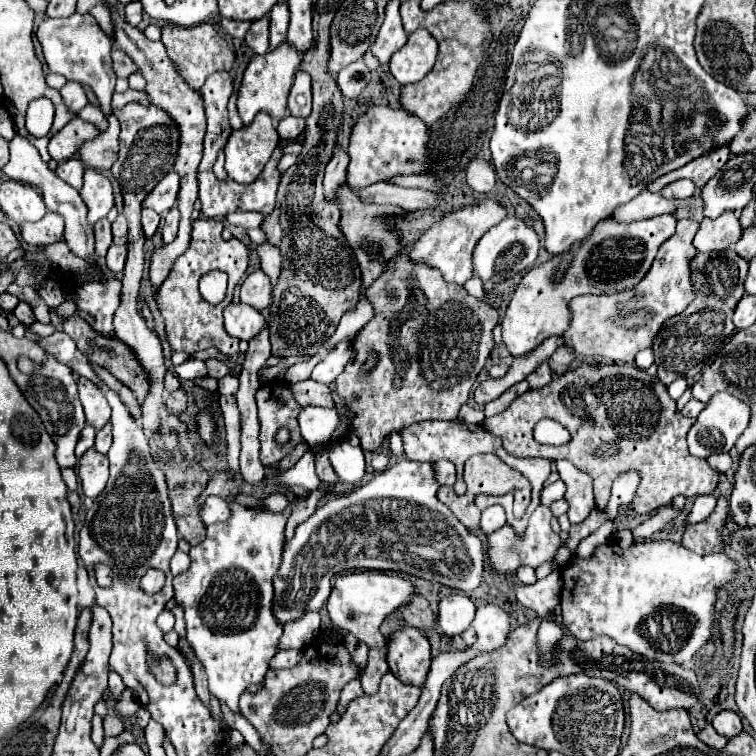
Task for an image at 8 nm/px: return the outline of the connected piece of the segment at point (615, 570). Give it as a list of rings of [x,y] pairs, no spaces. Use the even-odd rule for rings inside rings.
[[[608,540],[596,546],[590,558],[570,558],[562,566],[562,620],[570,634],[578,640],[590,640],[592,636],[610,636],[636,654],[662,662],[686,664],[712,636],[716,620],[716,590],[720,584],[732,582],[734,572],[736,564],[722,552],[698,556],[682,544],[674,544],[670,540],[638,542],[630,548],[620,548],[616,540]]]

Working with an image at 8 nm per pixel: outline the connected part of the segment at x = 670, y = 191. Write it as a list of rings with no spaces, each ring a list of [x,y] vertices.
[[[676,180],[672,184],[668,184],[660,194],[666,196],[668,200],[684,200],[684,198],[690,198],[694,194],[696,186],[690,182],[690,180]]]

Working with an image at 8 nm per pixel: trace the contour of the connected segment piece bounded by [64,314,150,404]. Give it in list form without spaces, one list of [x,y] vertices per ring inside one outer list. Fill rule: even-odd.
[[[68,316],[64,320],[64,332],[78,344],[78,350],[94,364],[98,366],[104,366],[108,368],[124,386],[128,386],[136,400],[142,404],[146,392],[150,390],[150,382],[146,380],[146,372],[142,372],[142,366],[138,364],[138,360],[134,360],[134,352],[130,352],[130,348],[126,348],[126,344],[120,344],[120,340],[114,340],[114,338],[106,338],[102,334],[98,334],[82,316]]]

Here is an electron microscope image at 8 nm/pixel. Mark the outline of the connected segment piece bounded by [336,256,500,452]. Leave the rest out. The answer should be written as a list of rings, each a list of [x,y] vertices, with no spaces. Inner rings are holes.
[[[398,256],[394,262],[396,262],[396,266],[394,266],[388,274],[380,276],[380,278],[366,290],[368,300],[372,302],[372,306],[374,306],[374,310],[376,310],[376,318],[374,318],[372,322],[368,322],[368,324],[360,330],[358,342],[354,342],[354,352],[356,352],[356,354],[354,354],[354,358],[350,360],[350,364],[346,366],[346,370],[336,378],[336,394],[342,398],[342,402],[346,404],[346,408],[350,408],[350,412],[354,412],[354,420],[350,420],[350,430],[360,438],[362,450],[370,450],[370,452],[378,450],[380,444],[382,444],[382,440],[384,440],[390,432],[396,432],[396,430],[400,430],[400,428],[406,428],[406,426],[410,426],[410,424],[414,424],[414,422],[422,422],[422,420],[454,420],[454,418],[458,416],[460,406],[466,404],[468,394],[470,394],[470,390],[472,390],[472,386],[474,386],[474,382],[476,382],[476,376],[478,376],[480,370],[484,368],[484,362],[486,362],[486,358],[490,356],[490,352],[492,352],[492,348],[494,348],[492,328],[496,326],[496,322],[498,322],[498,318],[500,318],[498,312],[496,312],[494,308],[490,308],[484,300],[474,298],[474,296],[468,296],[468,292],[466,292],[462,286],[458,286],[458,284],[448,284],[448,282],[444,282],[438,270],[432,270],[432,268],[428,268],[428,266],[412,266],[410,260],[408,260],[408,256]],[[372,348],[378,352],[378,364],[376,364],[376,368],[374,368],[368,376],[360,378],[360,376],[358,376],[358,368],[362,366],[364,358],[368,356],[368,352],[370,352]]]

